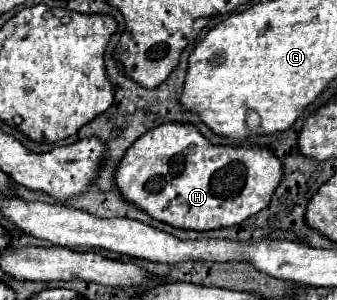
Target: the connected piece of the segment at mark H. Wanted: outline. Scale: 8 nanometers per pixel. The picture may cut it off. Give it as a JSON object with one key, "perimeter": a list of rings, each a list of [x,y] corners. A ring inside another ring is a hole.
{"perimeter":[[[164,123],[154,131],[148,131],[126,151],[118,165],[114,181],[126,201],[146,211],[150,217],[182,229],[220,229],[238,225],[260,209],[268,207],[274,187],[282,181],[282,163],[274,159],[266,147],[234,147],[234,145],[212,145],[194,125],[190,123]]]}

